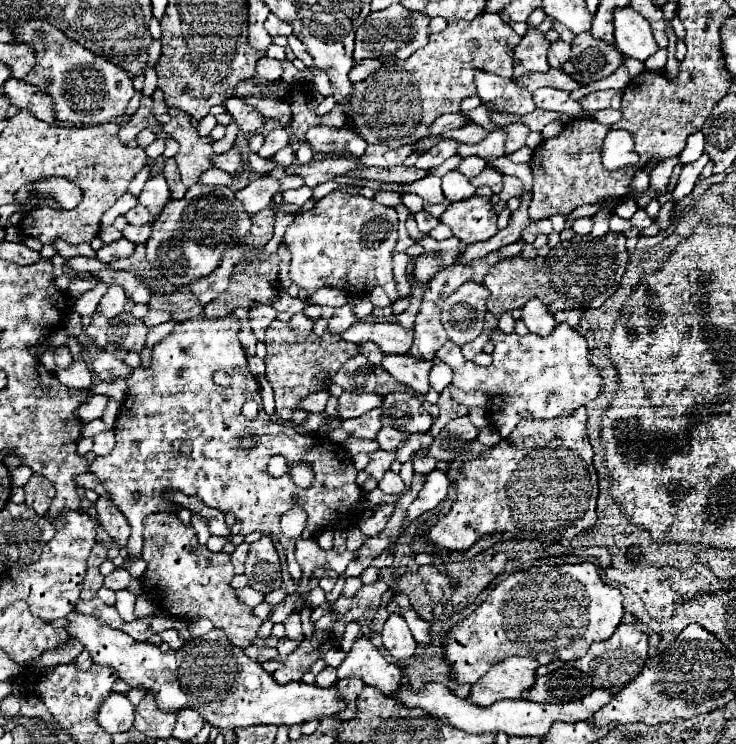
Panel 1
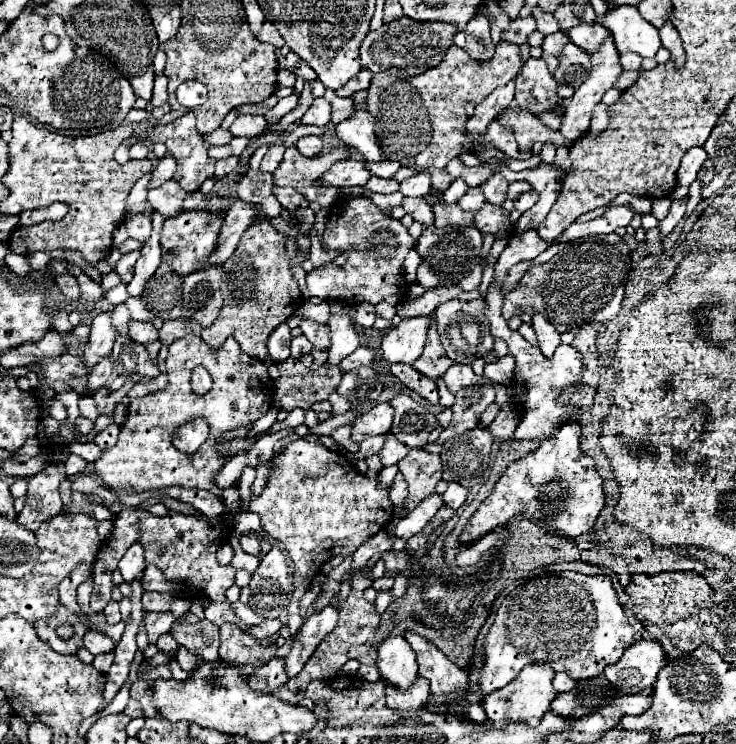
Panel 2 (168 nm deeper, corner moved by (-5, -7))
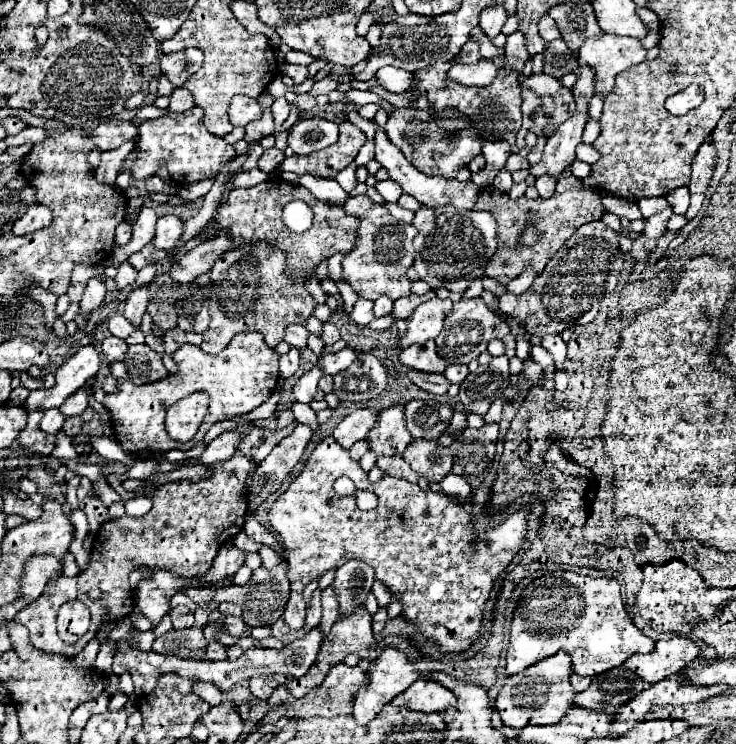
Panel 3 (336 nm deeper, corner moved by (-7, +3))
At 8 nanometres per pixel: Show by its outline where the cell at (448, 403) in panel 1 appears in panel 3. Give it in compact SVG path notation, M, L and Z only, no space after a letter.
M492 357L486 367L478 367L476 373L470 373L462 381L458 399L470 413L484 415L506 387L510 387L508 357Z

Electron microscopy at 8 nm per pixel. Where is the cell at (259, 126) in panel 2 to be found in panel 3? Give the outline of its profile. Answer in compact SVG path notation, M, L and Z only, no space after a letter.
M236 95L232 97L230 101L230 109L228 109L228 115L230 115L230 123L232 125L248 125L250 121L256 121L262 117L262 107L258 105L256 99L252 97L246 97L246 95Z

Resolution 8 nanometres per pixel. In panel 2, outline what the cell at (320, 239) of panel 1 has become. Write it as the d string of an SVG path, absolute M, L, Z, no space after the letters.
M352 197L352 199L346 199L338 205L334 205L330 211L326 229L322 233L322 243L324 243L324 251L340 251L346 257L346 263L340 267L336 261L330 261L322 267L314 267L306 275L306 287L308 287L310 295L320 297L324 301L336 299L336 301L344 301L350 305L362 303L362 301L372 303L372 305L376 305L380 301L396 305L402 299L406 299L408 283L402 275L402 263L404 263L406 253L414 247L414 241L408 235L408 229L398 219L386 217L368 197Z

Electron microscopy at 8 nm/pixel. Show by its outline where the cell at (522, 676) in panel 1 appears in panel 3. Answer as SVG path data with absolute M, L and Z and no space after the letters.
M560 651L540 663L524 669L522 673L510 675L504 687L498 693L496 709L506 727L524 727L524 725L554 725L558 723L570 707L574 707L572 697L576 691L570 685L572 675L572 661L570 655Z

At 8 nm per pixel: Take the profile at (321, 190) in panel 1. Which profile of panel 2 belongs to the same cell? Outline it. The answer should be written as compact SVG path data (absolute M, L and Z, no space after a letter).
M457 179L439 197L445 204L449 205L457 202L466 193L467 189L468 185L462 179Z

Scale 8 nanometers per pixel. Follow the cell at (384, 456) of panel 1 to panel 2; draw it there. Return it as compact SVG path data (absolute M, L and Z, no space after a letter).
M388 435L388 441L384 443L384 447L380 449L380 461L384 467L388 465L396 465L400 459L404 459L408 453L408 447L398 443L398 439L394 439L394 435Z

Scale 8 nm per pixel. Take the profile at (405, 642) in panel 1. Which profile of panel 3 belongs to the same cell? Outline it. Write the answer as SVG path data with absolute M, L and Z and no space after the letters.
M384 649L382 655L370 665L368 669L368 685L362 685L356 693L356 701L354 701L354 719L358 725L368 725L386 703L390 703L396 695L400 695L402 691L406 691L414 681L418 679L418 673L414 669L414 665L408 661L408 657L398 651L398 649Z

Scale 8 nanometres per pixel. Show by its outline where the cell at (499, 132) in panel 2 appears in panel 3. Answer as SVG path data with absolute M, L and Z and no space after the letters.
M484 141L482 155L486 157L488 165L496 171L506 167L506 159L510 157L510 145L506 141Z

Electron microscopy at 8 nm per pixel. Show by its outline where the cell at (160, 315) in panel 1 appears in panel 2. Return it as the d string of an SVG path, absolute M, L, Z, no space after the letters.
M130 321L130 329L128 329L128 335L132 341L136 343L150 343L154 339L158 339L160 331L150 323L150 321Z

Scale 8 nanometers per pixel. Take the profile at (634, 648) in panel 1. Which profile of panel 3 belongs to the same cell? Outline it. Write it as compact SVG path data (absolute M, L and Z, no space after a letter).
M674 637L666 641L656 641L656 651L646 655L632 655L626 659L624 667L632 669L646 683L662 681L670 675L678 675L684 665L690 665L696 657L700 657L700 647L684 637Z

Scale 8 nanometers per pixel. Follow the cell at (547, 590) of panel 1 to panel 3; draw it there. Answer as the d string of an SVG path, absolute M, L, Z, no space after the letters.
M554 571L534 579L520 597L512 621L506 673L516 675L558 651L566 651L578 675L594 677L620 667L634 653L652 653L652 649L654 641L628 617L616 579L594 579L574 571Z

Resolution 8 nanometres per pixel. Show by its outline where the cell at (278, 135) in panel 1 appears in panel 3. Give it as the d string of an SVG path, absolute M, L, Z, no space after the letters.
M276 147L266 149L258 161L258 169L264 173L272 173L280 165L280 161L284 161L284 153L280 149L276 149Z

